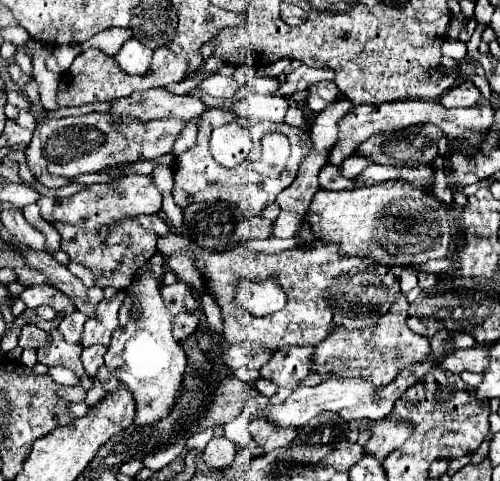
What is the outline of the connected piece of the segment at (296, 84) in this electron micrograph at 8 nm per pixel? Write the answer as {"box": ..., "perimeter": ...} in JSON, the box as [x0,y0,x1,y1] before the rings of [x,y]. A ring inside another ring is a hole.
{"box":[274,65,334,96],"perimeter":[[[302,65],[286,76],[286,82],[278,88],[278,92],[274,96],[290,96],[298,90],[304,90],[306,86],[322,80],[332,80],[332,78],[334,78],[334,72],[330,68],[320,70]]]}

